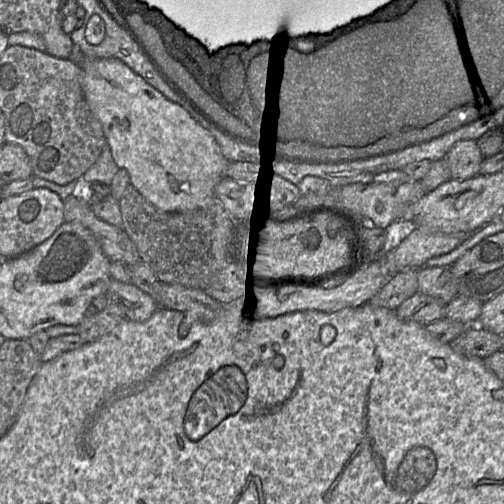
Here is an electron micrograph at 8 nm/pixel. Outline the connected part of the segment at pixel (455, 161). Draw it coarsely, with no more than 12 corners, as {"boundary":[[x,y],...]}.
{"boundary":[[475,140],[457,142],[443,160],[451,179],[479,175],[484,160]]}

